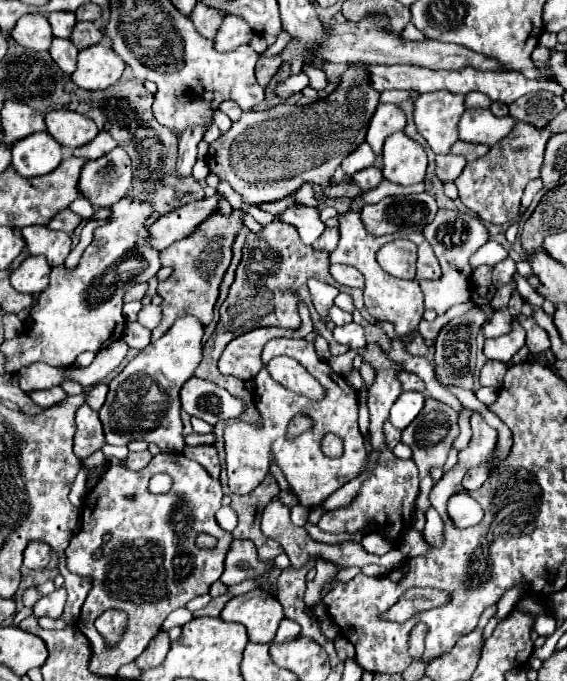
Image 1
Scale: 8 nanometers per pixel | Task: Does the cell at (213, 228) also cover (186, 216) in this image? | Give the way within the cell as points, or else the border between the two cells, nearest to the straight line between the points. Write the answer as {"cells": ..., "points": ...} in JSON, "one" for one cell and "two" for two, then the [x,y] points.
{"cells":"two","points":[[159,252],[164,251],[172,243],[195,234],[195,230],[200,225],[203,225],[204,221],[207,221],[213,214],[218,212]]}

